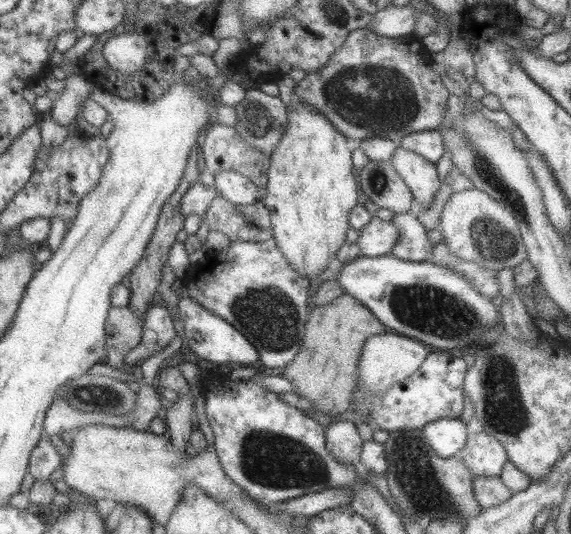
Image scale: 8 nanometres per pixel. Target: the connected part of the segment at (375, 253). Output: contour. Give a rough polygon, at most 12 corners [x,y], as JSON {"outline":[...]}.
{"outline":[[372,216],[359,230],[356,246],[366,257],[390,253],[399,228]]}

